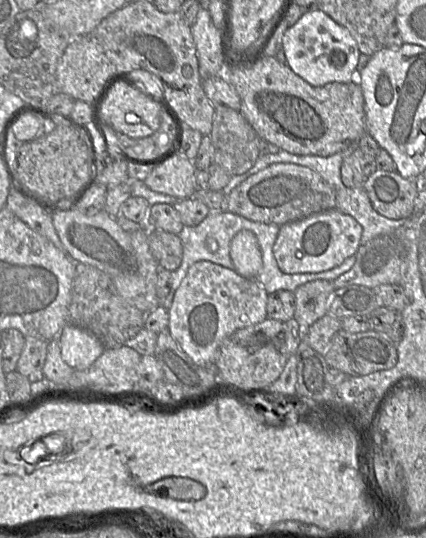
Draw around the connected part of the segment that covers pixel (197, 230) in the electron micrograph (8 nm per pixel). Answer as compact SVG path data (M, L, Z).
M210 210L210 213L198 225L196 226L184 225L183 229L179 234L179 237L183 245L182 262L176 270L171 271L172 283L170 291L166 296L166 298L161 301L161 306L163 306L166 310L169 310L175 292L178 289L183 278L186 276L189 267L197 261L207 260L234 270L233 262L230 257L230 243L232 238L236 235L236 233L244 229L240 227L250 226L249 224L251 224L250 219L247 219L238 214L234 214L229 211Z

